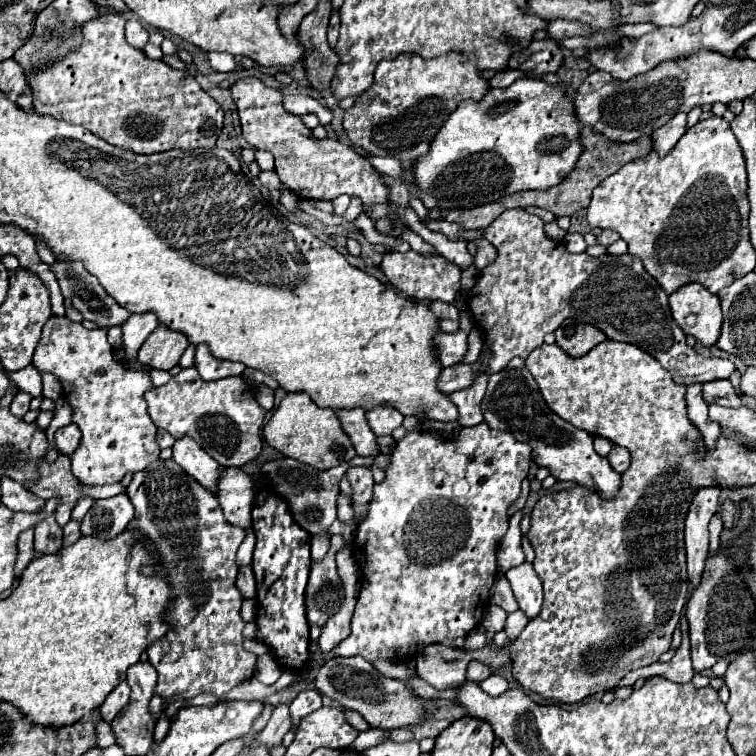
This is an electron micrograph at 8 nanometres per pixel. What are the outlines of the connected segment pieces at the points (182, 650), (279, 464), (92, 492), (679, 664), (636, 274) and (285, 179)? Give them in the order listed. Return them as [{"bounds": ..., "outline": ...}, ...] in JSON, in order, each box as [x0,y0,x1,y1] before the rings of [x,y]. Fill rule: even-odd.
[{"bounds":[127,459,257,705],"outline":[[[157,459],[149,463],[149,467],[145,467],[141,473],[135,473],[131,485],[127,487],[127,495],[135,507],[135,517],[129,523],[129,529],[139,529],[141,533],[153,539],[159,555],[163,557],[165,571],[169,573],[175,591],[173,593],[175,599],[171,601],[165,613],[165,621],[171,625],[171,631],[147,649],[149,661],[159,675],[155,693],[167,705],[203,693],[211,693],[217,699],[221,699],[233,687],[251,679],[257,663],[257,657],[245,651],[243,647],[245,621],[239,615],[243,597],[235,587],[235,577],[239,569],[235,563],[235,553],[245,539],[245,531],[237,525],[229,525],[221,513],[217,497],[213,497],[209,489],[199,485],[199,481],[189,477],[171,459],[169,461]]]},{"bounds":[259,459,341,535],"outline":[[[273,459],[267,461],[259,469],[261,477],[265,477],[273,489],[287,499],[289,511],[297,525],[301,525],[307,533],[317,535],[331,527],[331,523],[337,519],[337,499],[339,499],[339,481],[341,481],[341,465],[333,467],[329,471],[313,469],[309,465],[303,465],[295,459]]]},{"bounds":[25,455,123,527],"outline":[[[59,455],[53,463],[47,461],[47,457],[37,461],[37,479],[27,481],[25,489],[31,493],[37,493],[37,497],[47,500],[49,497],[59,497],[59,505],[55,514],[56,522],[63,527],[69,523],[71,509],[75,507],[77,499],[93,497],[93,499],[105,499],[113,497],[123,489],[121,483],[113,485],[83,485],[69,467],[69,457]]]},{"bounds":[621,615,695,687],"outline":[[[685,615],[681,617],[681,631],[683,631],[681,647],[677,649],[675,657],[669,663],[653,663],[645,669],[637,669],[637,673],[627,673],[621,679],[621,687],[635,685],[637,679],[647,679],[647,677],[653,677],[653,675],[661,675],[661,677],[667,677],[669,681],[677,681],[677,683],[689,683],[693,679],[695,671],[691,667],[691,657],[689,657],[689,637],[687,637]]]},{"bounds":[469,209,735,385],"outline":[[[507,209],[505,213],[501,213],[485,229],[485,239],[491,241],[491,245],[497,249],[499,255],[497,255],[495,263],[491,263],[479,275],[477,285],[471,291],[469,307],[473,311],[477,325],[485,331],[487,341],[493,343],[493,357],[491,357],[491,363],[487,365],[489,375],[501,371],[507,365],[507,361],[511,361],[513,357],[527,359],[527,355],[543,343],[543,337],[547,333],[553,333],[567,317],[595,325],[597,329],[601,329],[607,335],[607,339],[633,343],[633,345],[645,349],[681,385],[729,379],[735,373],[735,365],[729,359],[701,357],[693,347],[685,345],[685,335],[669,313],[667,293],[645,271],[645,267],[641,265],[641,261],[637,257],[633,257],[629,253],[625,253],[625,255],[609,255],[607,253],[601,257],[589,257],[587,253],[571,255],[571,253],[567,253],[567,249],[561,243],[547,239],[543,233],[543,221],[537,215],[527,213],[525,209]]]},{"bounds":[231,77,389,205],"outline":[[[243,77],[231,85],[231,97],[241,119],[243,139],[253,149],[265,149],[273,153],[275,173],[291,193],[299,195],[301,199],[325,201],[333,201],[335,197],[347,193],[351,197],[361,197],[365,205],[389,203],[389,189],[369,159],[337,139],[315,139],[299,115],[285,111],[281,91],[263,85],[257,77]]]}]

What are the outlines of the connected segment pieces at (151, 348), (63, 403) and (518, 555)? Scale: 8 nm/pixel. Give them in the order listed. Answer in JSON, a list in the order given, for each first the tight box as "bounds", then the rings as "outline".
[{"bounds":[137,325,189,371],"outline":[[[159,325],[141,345],[137,361],[151,369],[169,371],[179,363],[187,345],[189,345],[189,339],[185,333]]]},{"bounds":[46,397,72,444],"outline":[[[64,397],[59,398],[56,402],[56,411],[49,427],[46,429],[46,437],[48,442],[54,444],[54,433],[57,429],[68,425],[72,422],[72,408]]]},{"bounds":[497,511,525,573],"outline":[[[517,511],[511,521],[509,521],[509,531],[507,535],[503,537],[501,545],[499,545],[499,551],[497,551],[497,561],[499,561],[499,573],[505,573],[507,569],[511,567],[517,567],[525,561],[525,555],[523,555],[523,549],[521,549],[521,539],[523,539],[523,533],[519,529],[519,523],[521,523],[521,511]]]}]

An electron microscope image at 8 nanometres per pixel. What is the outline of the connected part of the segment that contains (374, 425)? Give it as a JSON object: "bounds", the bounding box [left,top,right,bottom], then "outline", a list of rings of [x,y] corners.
{"bounds":[367,407,403,435],"outline":[[[377,407],[367,413],[367,421],[375,435],[391,435],[395,429],[401,427],[403,415],[397,413],[393,407]]]}

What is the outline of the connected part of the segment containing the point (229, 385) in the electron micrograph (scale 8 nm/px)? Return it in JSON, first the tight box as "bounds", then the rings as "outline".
{"bounds":[145,365,265,467],"outline":[[[193,365],[181,369],[167,385],[145,393],[145,401],[157,427],[169,431],[175,439],[181,435],[193,437],[223,467],[241,467],[261,453],[261,427],[265,409],[257,405],[253,387],[241,377],[205,381]]]}

